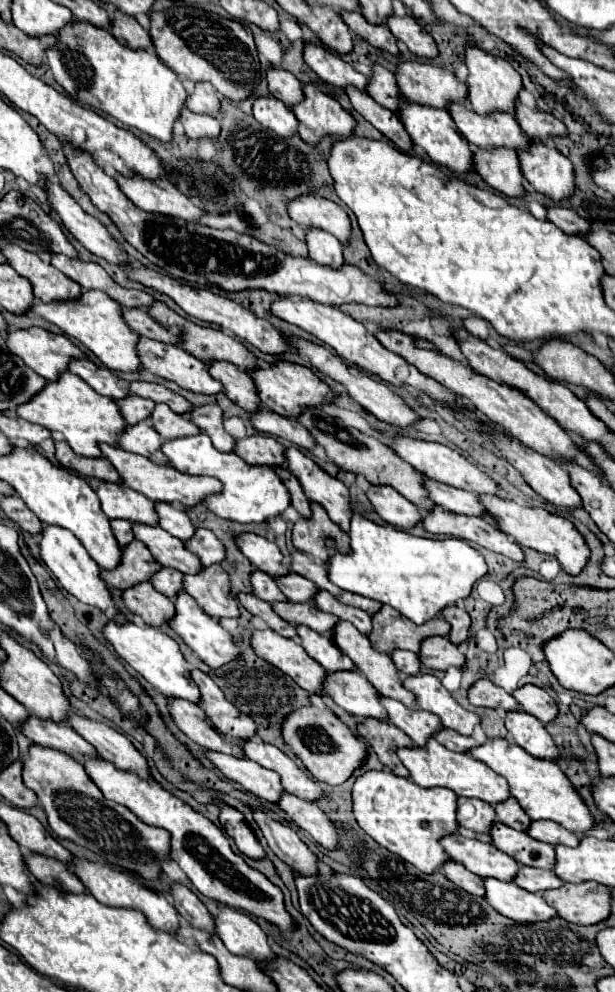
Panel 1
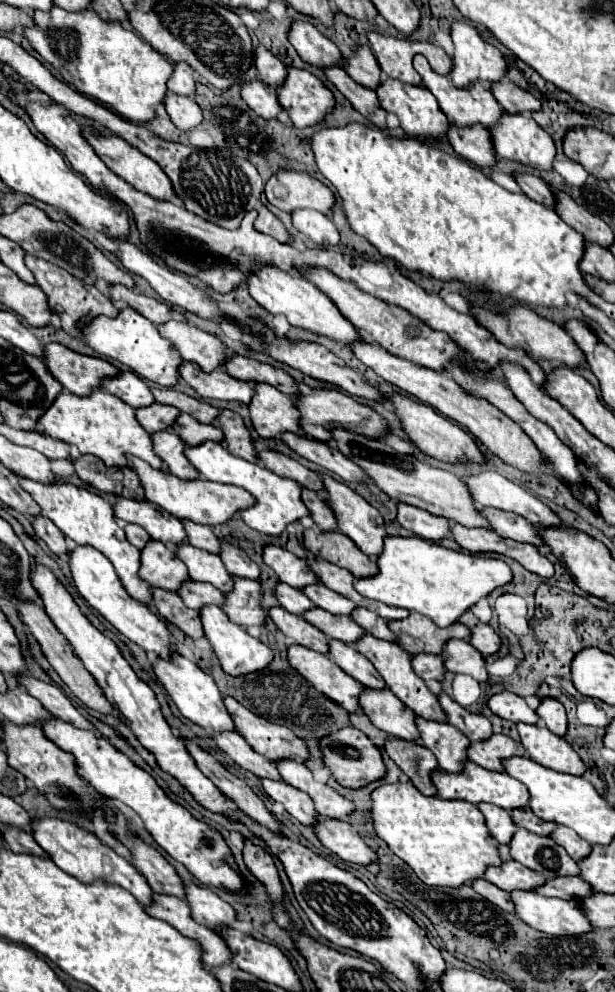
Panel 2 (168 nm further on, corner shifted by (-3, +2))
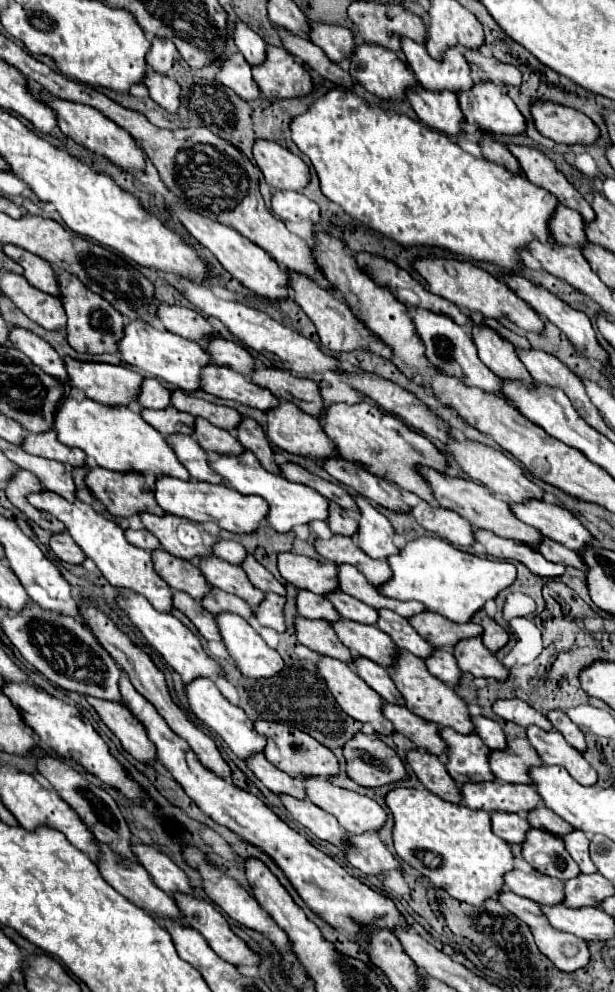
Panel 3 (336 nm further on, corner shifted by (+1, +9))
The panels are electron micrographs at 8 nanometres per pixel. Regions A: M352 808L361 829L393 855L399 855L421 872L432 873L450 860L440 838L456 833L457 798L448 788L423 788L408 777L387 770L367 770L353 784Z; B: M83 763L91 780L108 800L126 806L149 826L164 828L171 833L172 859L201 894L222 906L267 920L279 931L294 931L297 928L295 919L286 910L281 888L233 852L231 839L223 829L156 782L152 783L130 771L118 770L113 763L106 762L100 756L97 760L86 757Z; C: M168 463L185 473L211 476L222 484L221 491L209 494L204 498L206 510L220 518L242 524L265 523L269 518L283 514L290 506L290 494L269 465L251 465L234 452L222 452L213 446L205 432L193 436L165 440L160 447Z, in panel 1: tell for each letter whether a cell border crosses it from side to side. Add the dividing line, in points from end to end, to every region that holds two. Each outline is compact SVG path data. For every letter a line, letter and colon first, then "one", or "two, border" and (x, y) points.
A: one
B: one
C: one

